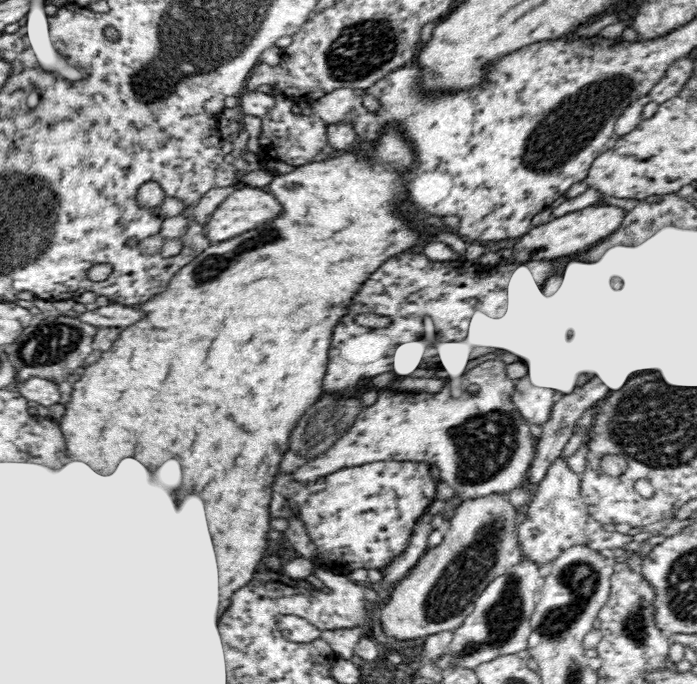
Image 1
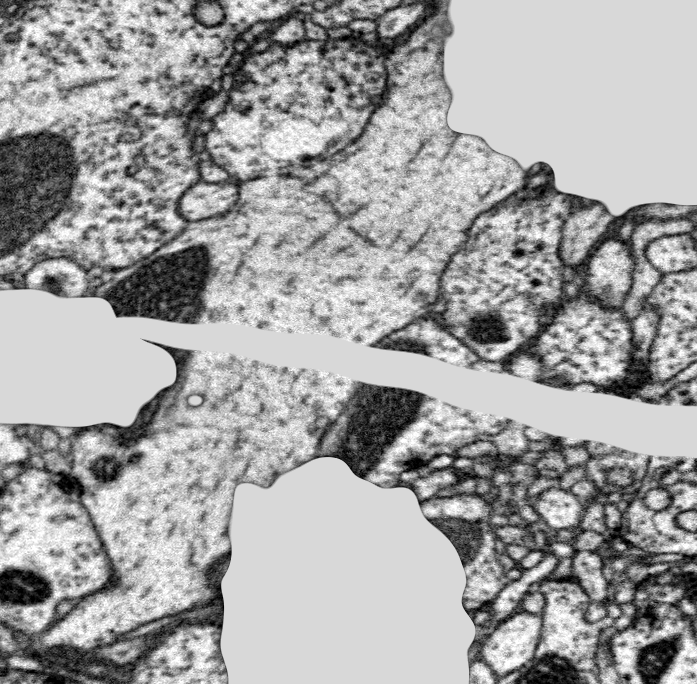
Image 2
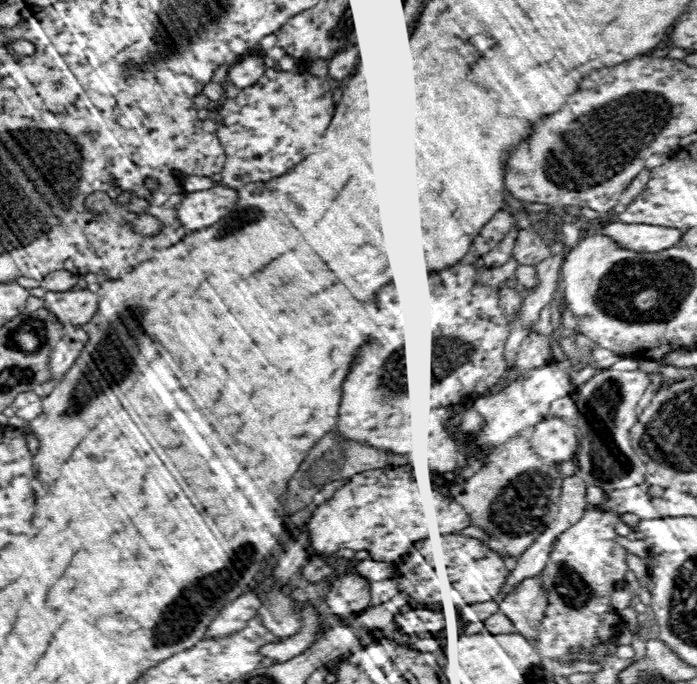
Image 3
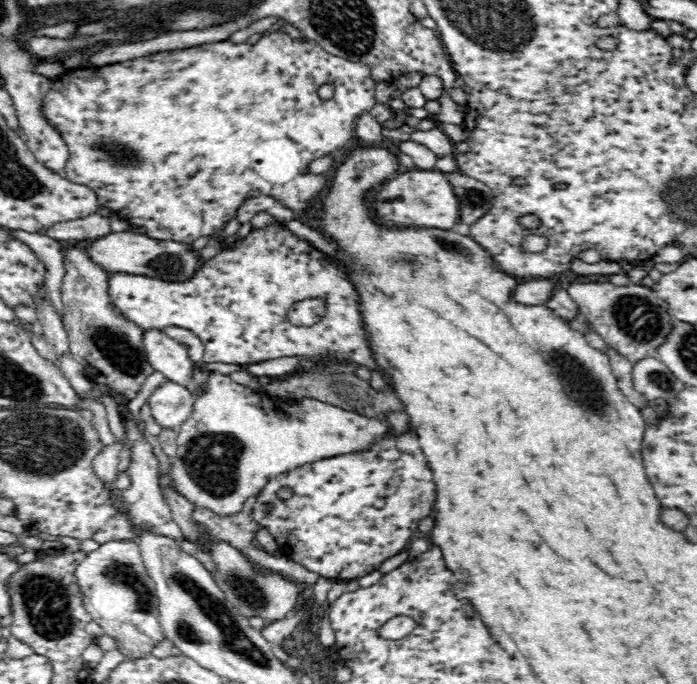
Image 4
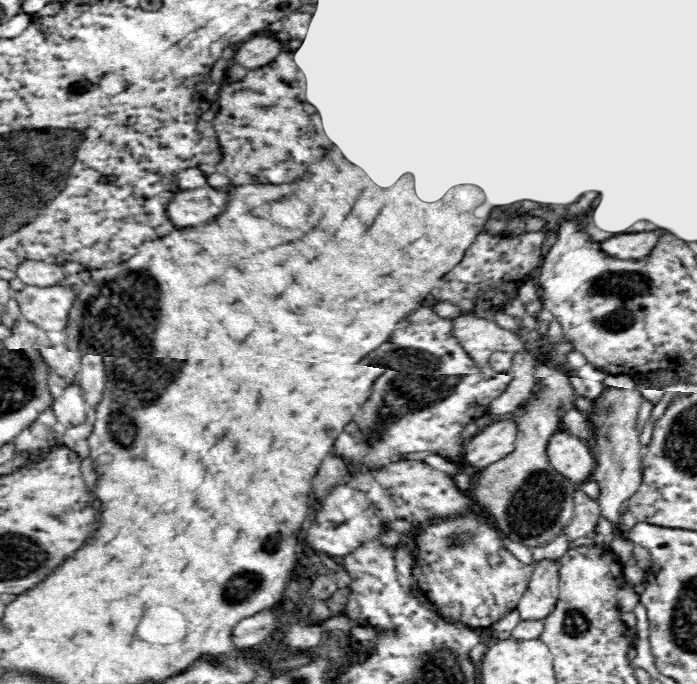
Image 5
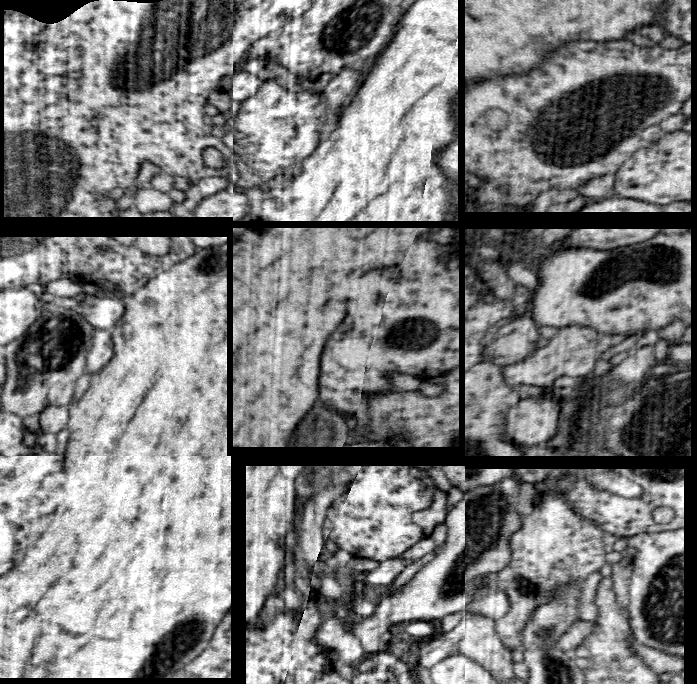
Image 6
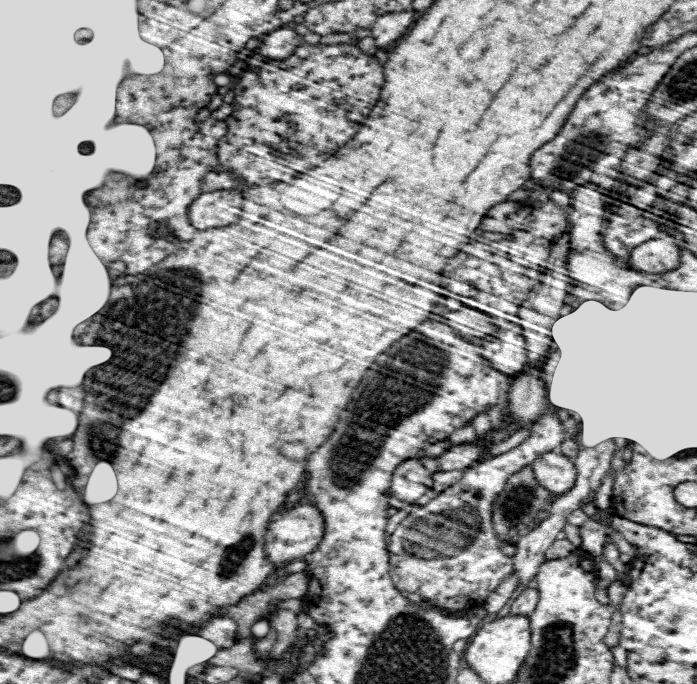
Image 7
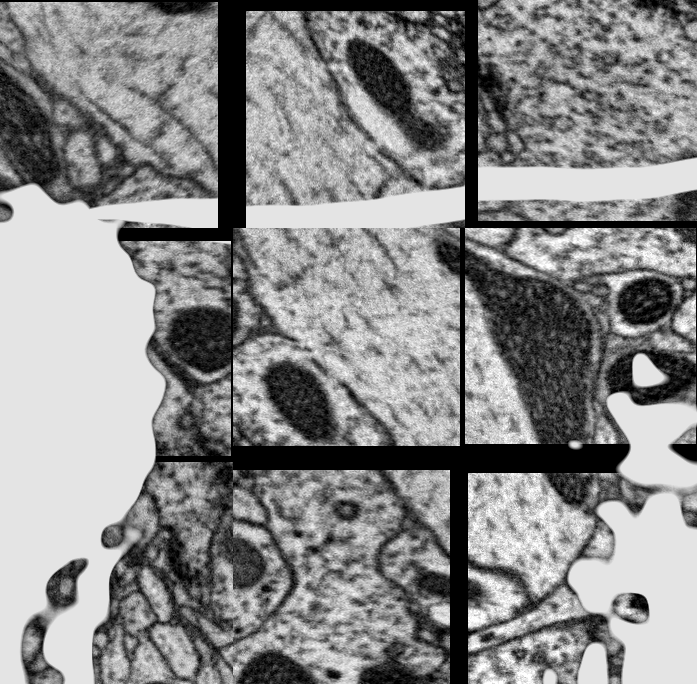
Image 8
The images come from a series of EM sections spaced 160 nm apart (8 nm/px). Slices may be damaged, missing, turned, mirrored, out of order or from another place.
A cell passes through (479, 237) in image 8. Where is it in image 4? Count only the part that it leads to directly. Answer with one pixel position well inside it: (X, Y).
(419, 198)

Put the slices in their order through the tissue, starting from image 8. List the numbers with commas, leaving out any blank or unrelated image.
8, 2, 7, 5, 3, 6, 1, 4

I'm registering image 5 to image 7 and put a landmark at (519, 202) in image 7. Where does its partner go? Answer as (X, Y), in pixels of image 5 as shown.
(509, 217)

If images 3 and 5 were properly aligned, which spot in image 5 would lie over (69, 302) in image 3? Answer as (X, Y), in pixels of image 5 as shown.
(52, 293)

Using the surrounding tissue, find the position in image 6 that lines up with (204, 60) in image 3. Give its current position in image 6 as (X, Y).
(211, 63)

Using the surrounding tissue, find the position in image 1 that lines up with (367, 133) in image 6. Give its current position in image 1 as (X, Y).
(384, 148)

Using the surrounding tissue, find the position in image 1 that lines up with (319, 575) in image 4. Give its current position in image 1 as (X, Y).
(374, 577)

